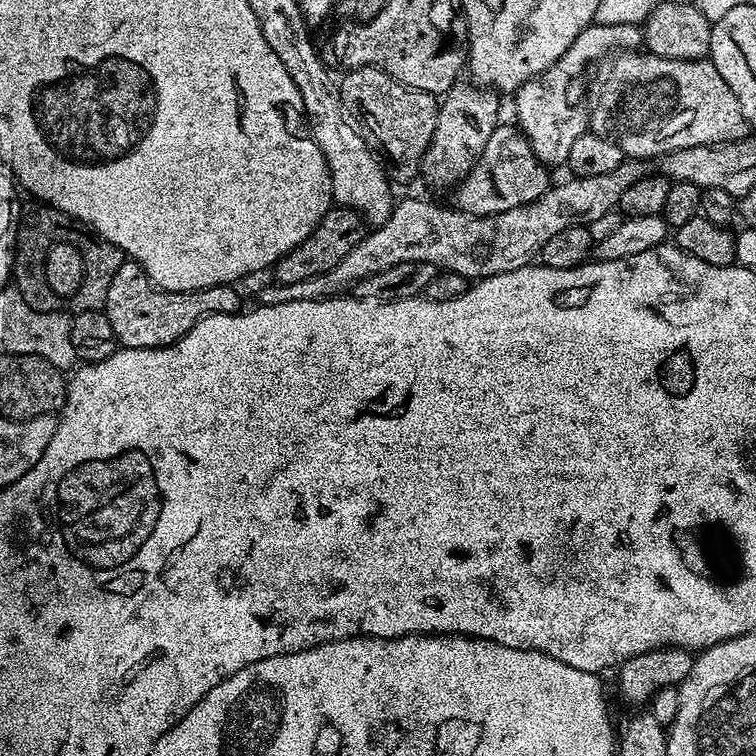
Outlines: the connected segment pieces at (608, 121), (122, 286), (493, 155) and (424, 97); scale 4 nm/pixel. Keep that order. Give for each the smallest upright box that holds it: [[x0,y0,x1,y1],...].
[[590,50,750,160],[103,259,241,348],[454,122,549,216],[338,68,440,180]]

